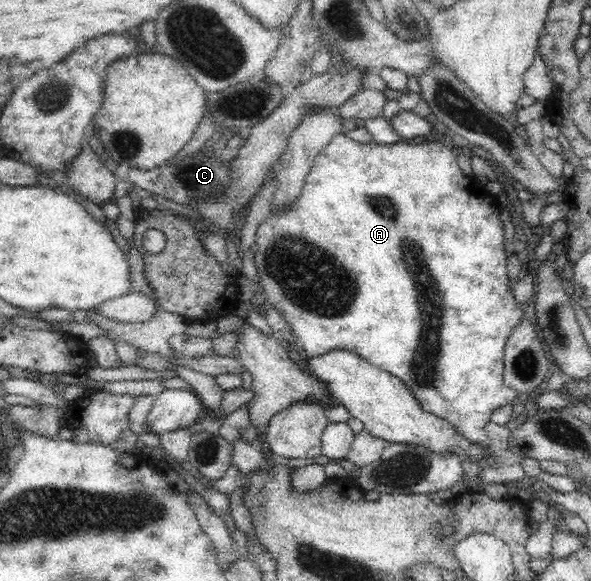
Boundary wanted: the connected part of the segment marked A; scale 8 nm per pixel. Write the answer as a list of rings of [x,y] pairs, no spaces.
[[[340,133],[332,137],[330,143],[316,156],[294,209],[277,213],[276,217],[270,215],[268,220],[258,227],[258,251],[254,257],[258,267],[257,276],[266,290],[267,300],[282,313],[288,322],[287,325],[291,327],[296,346],[308,358],[319,357],[333,350],[358,353],[373,366],[400,378],[424,412],[452,424],[452,430],[458,436],[466,438],[470,444],[480,446],[484,458],[492,458],[494,461],[498,455],[492,450],[486,426],[490,423],[494,411],[511,404],[518,396],[502,382],[503,356],[512,330],[519,326],[525,317],[524,307],[513,298],[512,281],[506,268],[510,255],[506,250],[506,234],[501,221],[503,205],[501,199],[490,194],[480,180],[462,172],[456,155],[445,144],[406,144],[405,141],[392,145],[380,145],[374,141],[362,144]]]

